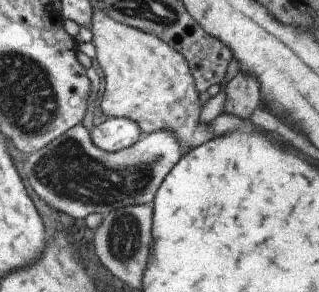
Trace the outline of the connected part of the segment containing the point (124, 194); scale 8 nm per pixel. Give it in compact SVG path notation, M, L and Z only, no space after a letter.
M77 122L75 126L65 130L61 136L57 136L44 148L28 154L23 162L23 178L28 179L31 190L53 210L59 210L75 220L77 218L84 219L92 213L104 217L115 209L153 202L163 178L182 157L181 146L179 146L177 138L167 128L155 130L151 134L142 134L132 146L119 150L119 152L103 152L97 146L93 146L89 132L82 122Z

